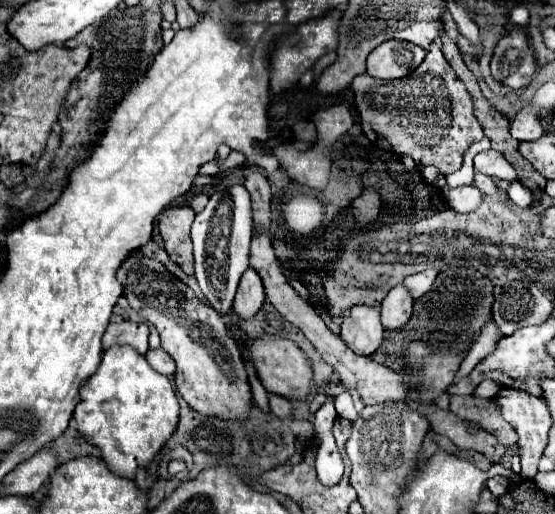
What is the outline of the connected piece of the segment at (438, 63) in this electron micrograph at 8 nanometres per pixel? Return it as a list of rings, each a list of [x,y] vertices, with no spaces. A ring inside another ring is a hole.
[[[431,43],[423,63],[405,79],[379,81],[369,75],[357,75],[351,89],[355,93],[355,107],[361,117],[363,133],[371,143],[381,149],[403,153],[401,147],[413,149],[413,159],[425,165],[421,159],[421,147],[439,147],[445,149],[447,163],[431,163],[441,169],[443,175],[453,173],[461,167],[463,153],[483,137],[483,127],[473,115],[473,97],[467,91],[465,83],[455,75],[451,65],[441,53],[437,43]]]

